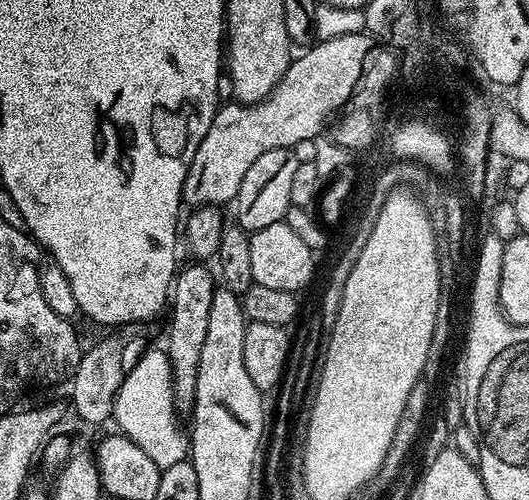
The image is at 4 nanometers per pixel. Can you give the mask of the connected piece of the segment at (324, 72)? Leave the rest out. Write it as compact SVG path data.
M369 34L345 35L315 42L302 56L291 58L290 67L278 83L278 87L267 99L259 103L223 102L218 108L216 117L204 133L204 141L200 141L200 149L196 149L196 157L192 157L192 165L184 177L182 201L187 208L218 207L222 203L233 204L238 198L238 190L244 182L248 169L258 158L264 157L272 149L293 149L300 141L317 140L323 134L322 126L333 120L349 101L361 77L361 66L364 56L372 46Z

